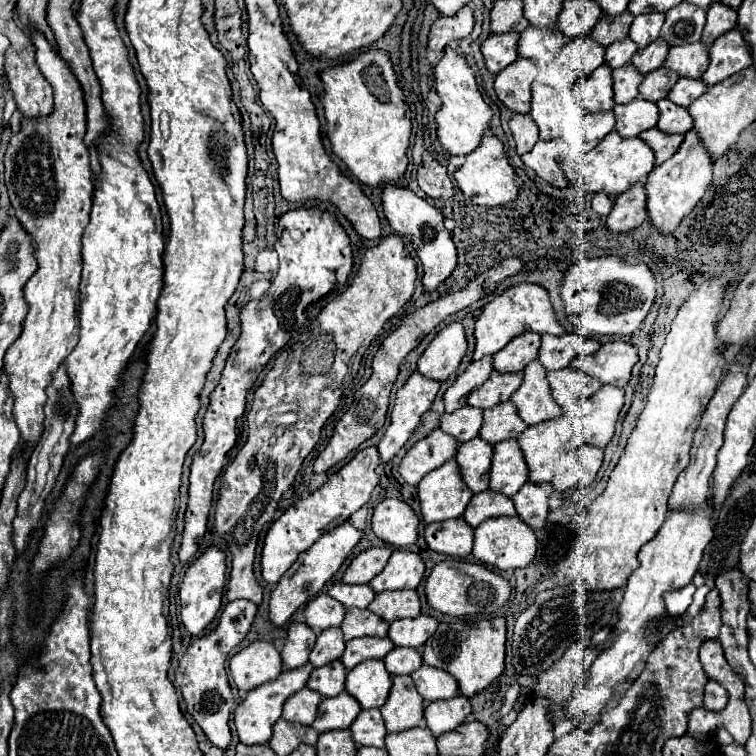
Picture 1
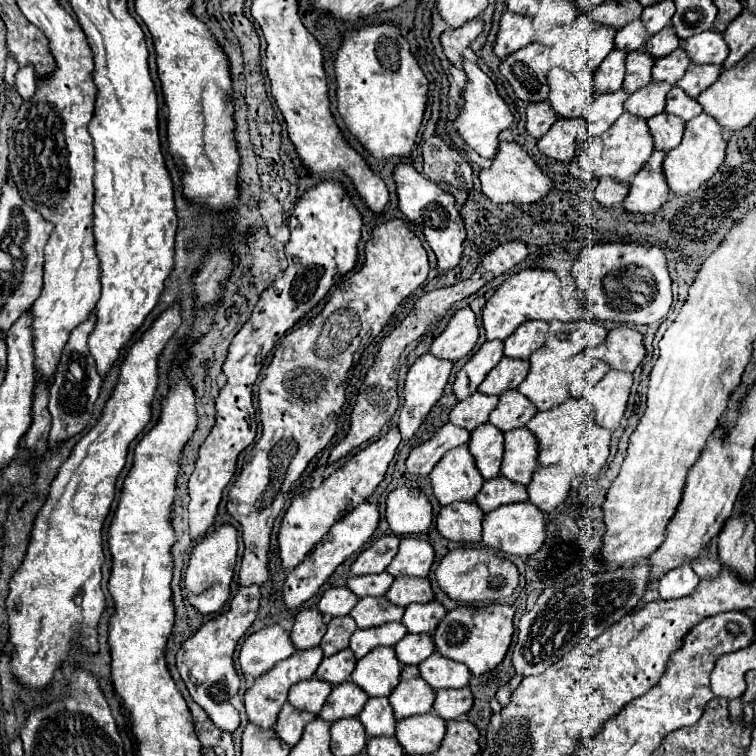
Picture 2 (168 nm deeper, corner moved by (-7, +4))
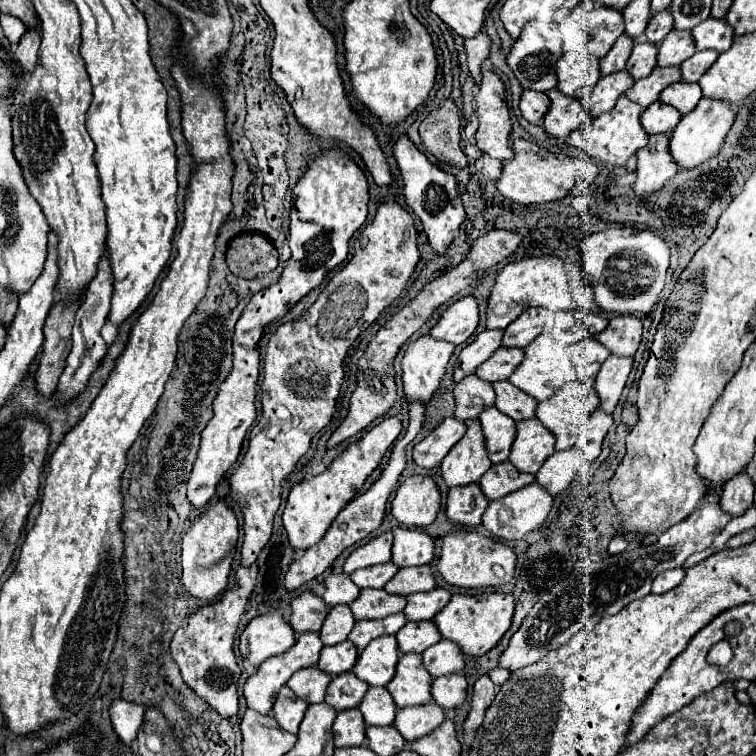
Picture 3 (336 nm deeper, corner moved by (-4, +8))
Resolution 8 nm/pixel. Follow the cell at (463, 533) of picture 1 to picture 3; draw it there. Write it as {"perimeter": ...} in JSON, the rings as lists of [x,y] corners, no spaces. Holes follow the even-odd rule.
{"perimeter":[[[465,484],[449,490],[447,498],[447,516],[455,524],[477,526],[481,524],[481,516],[487,508],[489,500],[481,492],[479,484]]]}

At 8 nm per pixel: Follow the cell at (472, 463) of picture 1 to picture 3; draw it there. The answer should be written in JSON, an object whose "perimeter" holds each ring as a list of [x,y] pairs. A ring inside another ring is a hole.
{"perimeter":[[[495,406],[485,408],[479,414],[479,420],[483,426],[491,462],[499,464],[499,462],[507,460],[509,452],[511,452],[513,438],[515,438],[515,420],[505,416],[503,412],[499,412]]]}

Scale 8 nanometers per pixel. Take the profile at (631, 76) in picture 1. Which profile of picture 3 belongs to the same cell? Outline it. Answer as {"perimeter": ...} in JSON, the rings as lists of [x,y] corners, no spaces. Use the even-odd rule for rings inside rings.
{"perimeter":[[[637,42],[627,60],[627,72],[635,80],[639,80],[643,76],[649,76],[655,66],[657,66],[657,44]]]}

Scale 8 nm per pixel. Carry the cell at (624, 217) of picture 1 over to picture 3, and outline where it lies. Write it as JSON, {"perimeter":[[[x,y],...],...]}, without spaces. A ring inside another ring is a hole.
{"perimeter":[[[651,134],[647,146],[637,152],[637,180],[633,190],[639,196],[653,194],[661,190],[677,170],[673,156],[669,156],[669,134]]]}

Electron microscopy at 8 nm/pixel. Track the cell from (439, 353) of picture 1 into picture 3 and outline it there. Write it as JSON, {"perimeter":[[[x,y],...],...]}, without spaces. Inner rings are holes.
{"perimeter":[[[463,296],[441,314],[437,324],[431,328],[431,336],[437,340],[447,340],[453,344],[463,344],[479,324],[479,310],[475,296]]]}

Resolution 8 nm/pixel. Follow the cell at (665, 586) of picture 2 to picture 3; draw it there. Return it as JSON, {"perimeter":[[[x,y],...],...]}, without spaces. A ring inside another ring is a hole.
{"perimeter":[[[673,568],[673,570],[667,570],[667,572],[663,572],[661,576],[657,576],[655,580],[653,580],[653,594],[665,594],[665,592],[669,592],[669,590],[673,590],[681,580],[683,580],[683,576],[685,576],[685,570],[683,568]]]}

